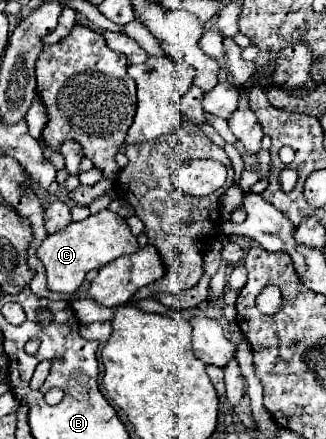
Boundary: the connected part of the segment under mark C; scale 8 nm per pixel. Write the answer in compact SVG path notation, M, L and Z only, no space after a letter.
M102 209L100 213L90 215L84 221L70 223L62 231L48 235L44 243L38 247L36 255L46 267L48 289L56 293L74 293L84 283L88 271L100 269L122 255L134 253L136 249L138 249L138 239L130 233L126 219L122 219L118 213Z

